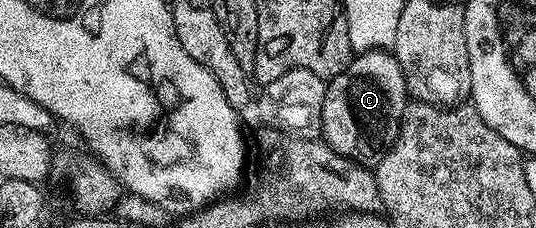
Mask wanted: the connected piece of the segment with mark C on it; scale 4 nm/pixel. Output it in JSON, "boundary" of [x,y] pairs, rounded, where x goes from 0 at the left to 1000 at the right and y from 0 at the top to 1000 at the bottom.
{"boundary":[[[694,224],[657,246],[644,311],[625,320],[610,355],[606,452],[599,469],[601,614],[629,680],[644,680],[664,724],[698,732],[715,693],[726,605],[744,588],[744,526],[761,456],[756,329],[735,228]]]}

